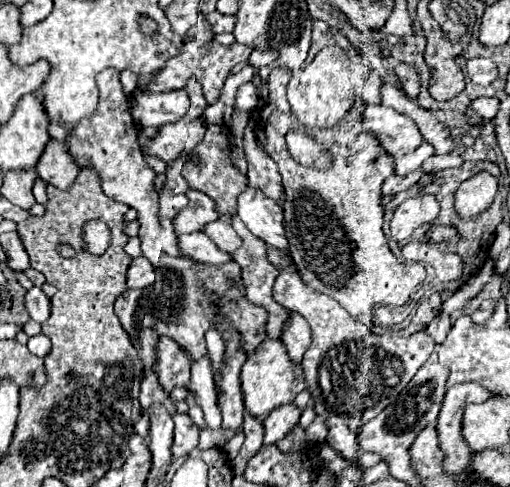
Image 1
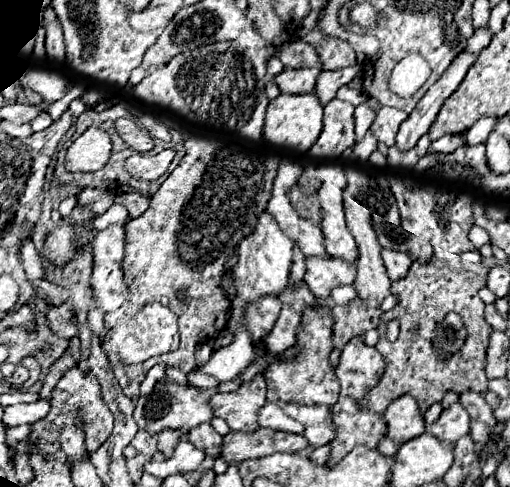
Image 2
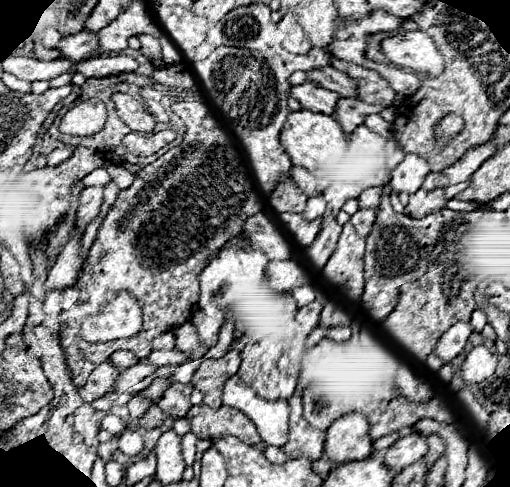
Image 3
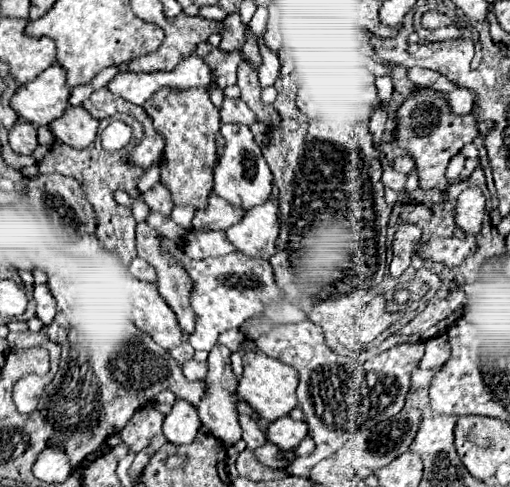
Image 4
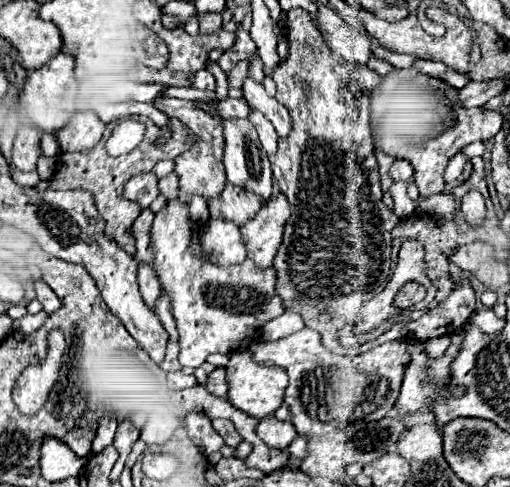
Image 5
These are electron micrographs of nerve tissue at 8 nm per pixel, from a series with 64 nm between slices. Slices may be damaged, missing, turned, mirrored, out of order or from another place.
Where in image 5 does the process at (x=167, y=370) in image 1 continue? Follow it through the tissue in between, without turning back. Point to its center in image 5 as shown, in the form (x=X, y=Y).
(x=171, y=364)

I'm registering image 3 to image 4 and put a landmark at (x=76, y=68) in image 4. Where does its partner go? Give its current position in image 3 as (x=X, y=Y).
(x=294, y=486)

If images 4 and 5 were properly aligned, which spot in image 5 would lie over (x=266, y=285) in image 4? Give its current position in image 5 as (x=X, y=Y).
(x=262, y=299)

